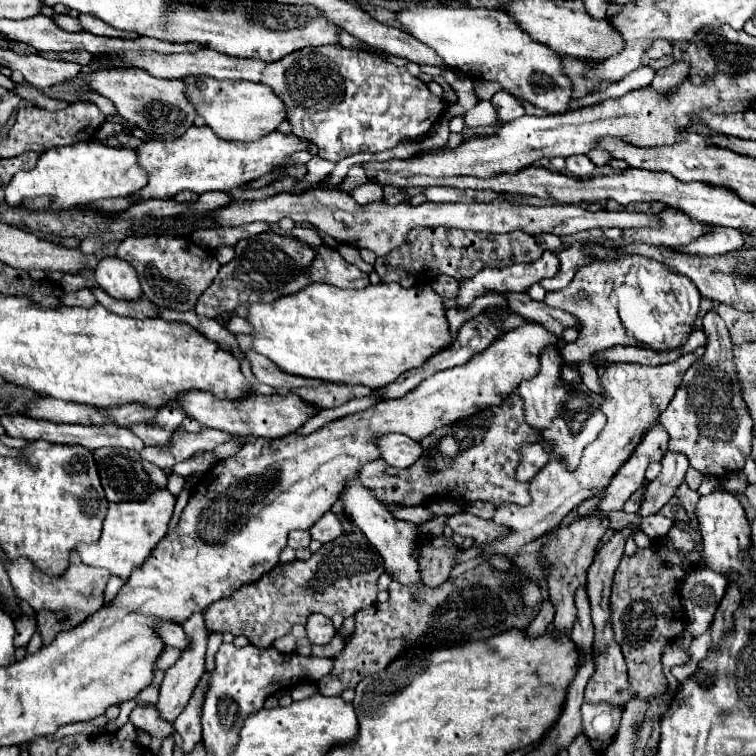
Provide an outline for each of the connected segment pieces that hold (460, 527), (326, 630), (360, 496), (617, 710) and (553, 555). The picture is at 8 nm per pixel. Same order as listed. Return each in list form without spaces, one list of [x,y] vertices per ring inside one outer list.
[[[459,512],[451,516],[445,526],[449,526],[455,534],[461,534],[463,538],[473,538],[475,544],[487,544],[495,540],[497,536],[503,536],[507,528],[497,526],[493,520],[483,520],[467,512]]]
[[[321,614],[309,616],[305,628],[307,628],[307,638],[309,638],[311,646],[325,646],[331,642],[331,638],[335,634],[331,620],[327,616],[321,616]]]
[[[355,476],[353,480],[349,480],[341,492],[341,498],[343,502],[343,510],[345,510],[345,516],[361,528],[361,532],[367,536],[367,540],[377,548],[377,552],[383,556],[385,560],[385,568],[387,572],[393,574],[393,580],[395,582],[401,582],[401,584],[411,584],[411,582],[419,582],[419,564],[417,560],[413,560],[413,546],[415,546],[415,538],[417,538],[417,524],[413,522],[403,522],[403,520],[397,520],[393,518],[393,514],[387,510],[387,506],[383,506],[369,488],[365,488],[361,484],[361,480]]]
[[[597,702],[597,704],[583,704],[581,706],[583,716],[583,734],[587,738],[595,740],[613,740],[617,736],[623,706],[613,706],[609,702]]]
[[[591,514],[585,518],[579,518],[575,522],[571,522],[569,526],[561,526],[555,528],[549,536],[547,542],[543,546],[545,552],[545,560],[551,566],[551,574],[549,574],[549,600],[555,608],[555,618],[553,618],[553,636],[559,638],[561,634],[571,634],[575,618],[577,618],[577,606],[575,606],[575,592],[579,588],[585,588],[587,584],[587,568],[593,562],[597,544],[601,540],[601,536],[605,534],[605,530],[609,528],[609,518],[607,516],[599,516],[599,514]]]

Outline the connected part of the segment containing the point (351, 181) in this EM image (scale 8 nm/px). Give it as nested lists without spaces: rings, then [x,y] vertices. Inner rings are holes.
[[[362,163],[352,165],[347,176],[339,185],[339,189],[344,192],[351,192],[355,187],[362,185],[369,180],[366,177],[366,169]]]

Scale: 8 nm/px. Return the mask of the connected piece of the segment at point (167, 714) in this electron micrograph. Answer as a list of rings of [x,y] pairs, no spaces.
[[[203,612],[193,614],[181,626],[183,626],[185,634],[189,636],[189,648],[183,650],[179,660],[165,672],[165,678],[163,678],[163,684],[161,684],[161,692],[159,692],[159,700],[157,700],[157,708],[159,708],[161,718],[165,718],[169,722],[173,722],[183,712],[183,708],[187,706],[187,702],[189,702],[193,690],[197,688],[201,676],[205,674],[205,650],[207,650],[209,630],[207,630],[207,624],[203,620]]]

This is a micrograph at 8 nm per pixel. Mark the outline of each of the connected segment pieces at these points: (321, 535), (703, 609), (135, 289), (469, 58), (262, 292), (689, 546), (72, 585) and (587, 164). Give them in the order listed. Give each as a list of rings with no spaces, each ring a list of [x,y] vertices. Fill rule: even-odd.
[[[329,510],[323,518],[319,518],[313,526],[311,526],[311,536],[319,542],[329,542],[329,540],[335,540],[339,536],[343,536],[345,530],[343,530],[343,518],[339,514],[335,514],[333,510]]]
[[[697,566],[683,578],[681,602],[687,614],[687,630],[693,638],[709,628],[727,584],[725,576],[707,566]]]
[[[107,254],[97,264],[95,280],[113,298],[137,300],[141,296],[141,286],[139,286],[139,280],[137,280],[137,272],[133,272],[133,268],[117,256]]]
[[[413,6],[395,12],[397,22],[417,40],[431,46],[449,68],[463,70],[473,80],[499,82],[509,94],[525,98],[547,112],[565,112],[571,100],[571,82],[563,74],[559,54],[535,42],[501,10]]]
[[[263,232],[253,238],[241,240],[235,246],[235,258],[219,270],[213,284],[199,296],[195,312],[199,316],[217,318],[219,314],[233,312],[239,304],[273,302],[281,296],[293,294],[311,284],[305,270],[315,260],[315,256],[315,246],[309,246],[293,236],[281,236],[275,232]]]
[[[673,526],[673,528],[669,530],[669,534],[667,534],[667,536],[673,540],[673,546],[675,546],[677,550],[683,550],[683,552],[693,550],[693,538],[691,538],[685,530],[681,530],[681,528]]]
[[[5,558],[5,570],[11,578],[15,596],[19,600],[25,600],[31,608],[35,608],[35,610],[77,608],[87,614],[95,614],[97,610],[103,608],[103,590],[111,576],[103,568],[91,568],[85,564],[71,564],[71,568],[67,568],[61,576],[49,576],[47,572],[41,572],[31,560],[25,560],[25,558],[17,558],[17,560]]]
[[[569,156],[567,172],[573,174],[575,178],[589,178],[595,172],[595,164],[587,156]]]

